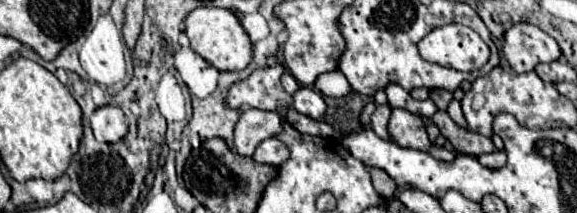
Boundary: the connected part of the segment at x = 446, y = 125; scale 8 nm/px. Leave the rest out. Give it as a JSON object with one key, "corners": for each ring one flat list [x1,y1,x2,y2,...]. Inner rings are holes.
{"corners":[[436,111,432,117,432,123,440,129,440,133,452,143,452,147,458,153,478,157,482,153,490,153,496,149,488,137,482,137,480,133,472,133,470,129,460,127,458,123,452,121,452,117,446,111]]}

